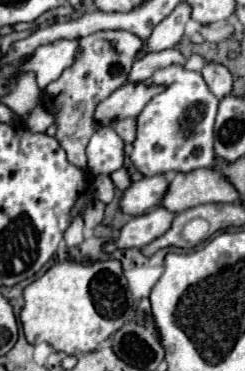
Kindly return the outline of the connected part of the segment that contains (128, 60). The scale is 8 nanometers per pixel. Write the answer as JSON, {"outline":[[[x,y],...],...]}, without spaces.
{"outline":[[[107,30],[85,36],[81,38],[81,54],[77,56],[75,64],[45,88],[45,94],[51,98],[51,112],[55,116],[55,126],[57,126],[55,138],[65,150],[67,160],[71,164],[85,170],[87,140],[93,136],[97,128],[97,122],[93,118],[95,108],[107,96],[111,96],[111,92],[115,92],[119,86],[127,82],[131,66],[137,60],[141,46],[143,40],[127,30]]]}

